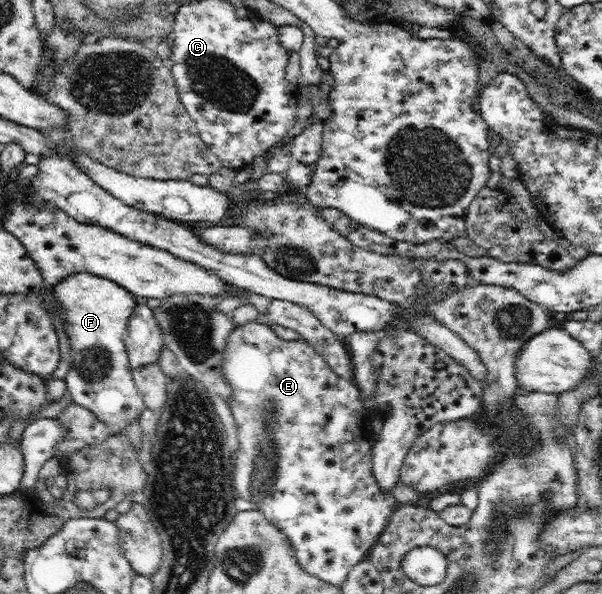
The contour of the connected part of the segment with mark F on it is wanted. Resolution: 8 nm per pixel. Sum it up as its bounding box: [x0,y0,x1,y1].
[53,272,146,434]

